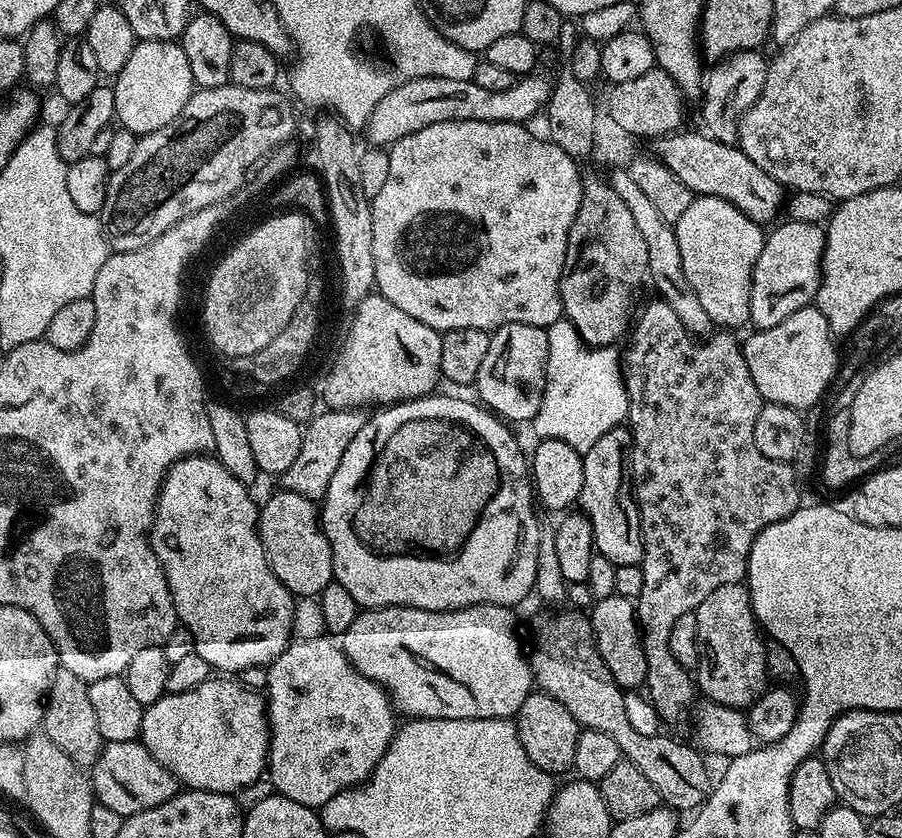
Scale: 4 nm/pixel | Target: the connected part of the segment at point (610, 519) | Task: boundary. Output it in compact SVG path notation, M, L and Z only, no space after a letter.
M621 426L608 430L598 442L586 453L583 453L582 490L578 501L583 515L587 516L594 530L596 552L605 560L614 562L618 566L634 566L644 559L644 539L640 537L640 508L636 504L635 495L630 491L630 468L626 463L626 449L632 443L632 433L627 427Z

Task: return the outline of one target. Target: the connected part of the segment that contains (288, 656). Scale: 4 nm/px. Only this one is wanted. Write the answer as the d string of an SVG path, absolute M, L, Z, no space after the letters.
M327 635L312 636L309 640L293 639L288 647L282 650L282 654L278 654L278 658L267 665L268 672L268 692L266 691L266 707L268 710L268 767L266 769L267 779L270 781L273 789L279 795L290 798L294 802L298 802L307 808L318 810L326 802L330 802L330 798L334 798L339 792L346 791L347 788L355 788L357 784L364 783L371 777L373 770L378 766L378 762L386 754L386 750L390 746L392 737L396 735L398 727L398 713L392 706L392 700L388 693L384 691L384 687L374 683L370 678L366 678L358 669L348 662L343 647L339 643L336 644Z

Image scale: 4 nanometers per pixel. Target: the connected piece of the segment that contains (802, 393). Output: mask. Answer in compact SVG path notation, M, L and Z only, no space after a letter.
M814 306L799 308L782 318L778 326L758 328L751 334L743 337L742 347L761 401L797 410L815 409L836 376L837 341L824 315Z

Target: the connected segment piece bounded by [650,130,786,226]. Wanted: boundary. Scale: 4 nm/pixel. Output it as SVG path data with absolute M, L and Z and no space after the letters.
M681 130L670 136L653 139L651 155L674 170L674 174L678 174L678 178L682 178L682 182L686 182L688 189L696 196L717 196L738 206L738 210L742 210L742 214L746 214L754 223L771 225L779 212L781 215L786 204L784 185L770 178L762 166L750 162L750 158L746 158L744 151L736 144L723 144L700 132Z

